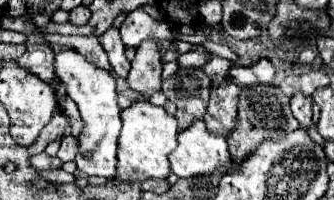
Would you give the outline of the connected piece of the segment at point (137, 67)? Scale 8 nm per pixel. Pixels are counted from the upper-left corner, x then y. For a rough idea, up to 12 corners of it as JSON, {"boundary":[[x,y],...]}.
{"boundary":[[145,39],[131,61],[127,83],[147,101],[161,91],[157,39]]}

